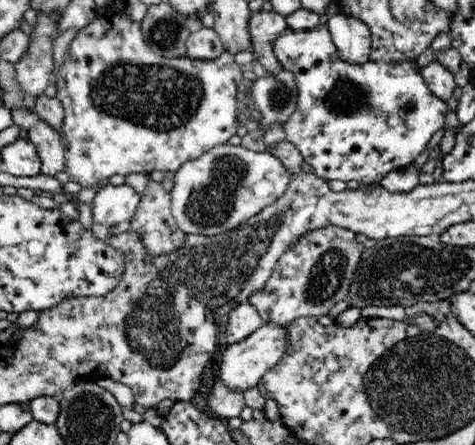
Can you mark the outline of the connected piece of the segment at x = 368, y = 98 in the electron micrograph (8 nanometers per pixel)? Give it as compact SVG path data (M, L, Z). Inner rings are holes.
M321 25L313 30L306 31L294 31L291 28L285 28L285 31L281 31L273 41L271 41L271 48L273 53L282 69L285 69L288 73L293 73L295 77L295 87L297 88L297 109L292 113L291 117L283 123L283 130L286 133L285 140L292 143L303 156L303 159L313 167L313 172L317 177L331 181L331 179L339 179L339 181L355 182L358 184L370 184L380 183L380 181L393 170L399 170L405 167L409 167L415 161L415 158L423 152L433 133L437 133L438 129L441 129L445 125L445 116L448 112L447 104L445 101L437 98L436 95L431 93L431 90L427 88L427 84L420 75L420 71L416 69L416 62L403 63L398 65L386 65L381 61L369 61L365 65L350 65L344 63L339 58L339 52L337 52L337 46L331 39L331 34L326 25Z

